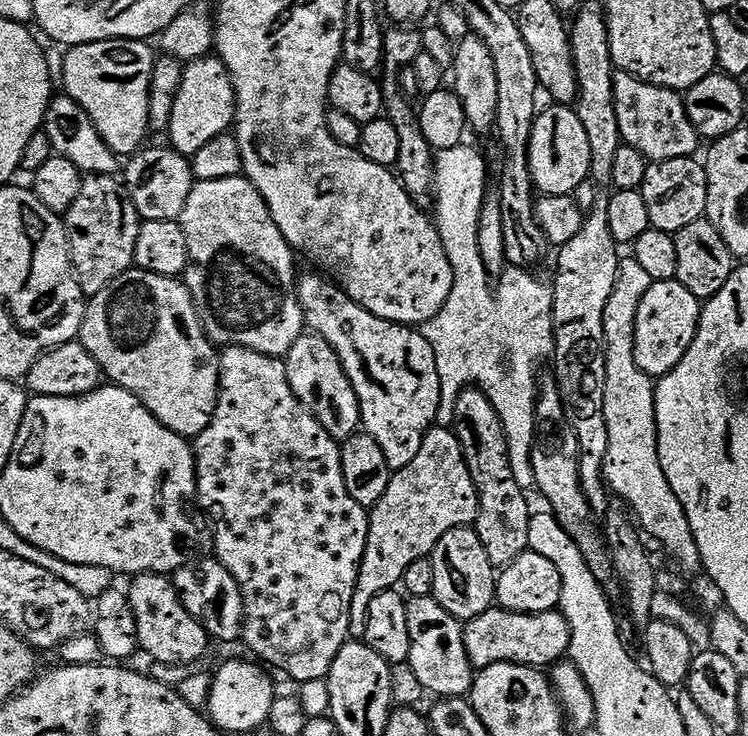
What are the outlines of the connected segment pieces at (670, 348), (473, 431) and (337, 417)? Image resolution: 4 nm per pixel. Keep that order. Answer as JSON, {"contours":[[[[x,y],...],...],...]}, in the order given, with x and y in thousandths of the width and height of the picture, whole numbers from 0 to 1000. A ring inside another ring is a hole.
{"contours":[[[[878,379],[864,394],[850,428],[850,496],[864,510],[889,511],[912,486],[929,462],[939,409],[905,379]]],[[[622,527],[603,552],[604,565],[599,580],[608,590],[612,606],[618,607],[619,621],[623,622],[626,655],[632,658],[638,673],[636,696],[631,696],[628,715],[646,736],[659,768],[680,766],[689,755],[702,749],[709,690],[690,652],[690,639],[679,621],[674,582],[660,552],[639,527]]],[[[410,454],[396,467],[396,490],[388,504],[390,529],[397,538],[413,541],[422,538],[420,564],[422,572],[433,580],[441,591],[459,601],[483,586],[481,548],[471,529],[471,520],[460,505],[460,497],[449,484],[449,477],[421,454]]]]}

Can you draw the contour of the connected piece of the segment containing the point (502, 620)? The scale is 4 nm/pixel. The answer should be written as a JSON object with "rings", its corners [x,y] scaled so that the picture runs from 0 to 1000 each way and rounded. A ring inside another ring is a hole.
{"rings":[[[672,829],[646,832],[638,842],[630,844],[623,853],[623,874],[626,897],[632,909],[654,908],[656,902],[703,902],[707,905],[727,905],[738,902],[749,890],[761,885],[765,874],[765,857],[753,830],[727,832],[723,837],[694,837]]]}

